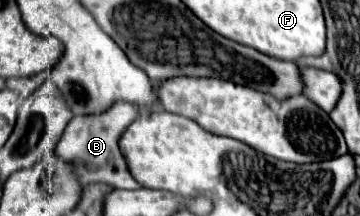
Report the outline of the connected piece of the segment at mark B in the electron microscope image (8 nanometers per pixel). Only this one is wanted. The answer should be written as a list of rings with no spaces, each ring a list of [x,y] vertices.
[[[116,103],[112,109],[108,109],[102,115],[88,115],[88,117],[72,117],[72,121],[66,125],[58,145],[56,155],[62,161],[68,161],[74,169],[74,175],[78,177],[80,185],[86,187],[90,183],[106,183],[114,189],[138,189],[140,185],[130,175],[122,151],[118,147],[118,139],[126,131],[126,127],[138,117],[138,109],[130,103]]]

